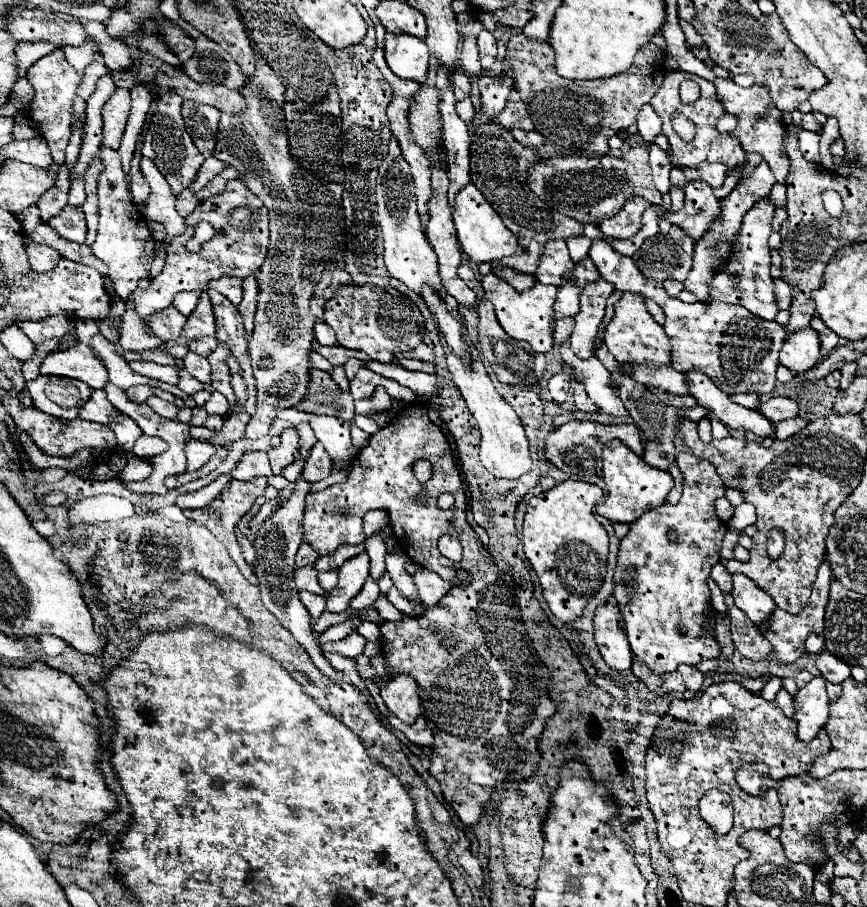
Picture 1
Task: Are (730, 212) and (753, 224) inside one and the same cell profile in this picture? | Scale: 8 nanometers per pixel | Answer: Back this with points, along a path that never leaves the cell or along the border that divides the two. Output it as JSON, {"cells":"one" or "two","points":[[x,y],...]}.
{"cells":"two","points":[[720,269],[726,265],[726,261],[730,260],[731,250],[734,249],[734,241],[741,231],[745,214],[759,200],[767,198]]}

